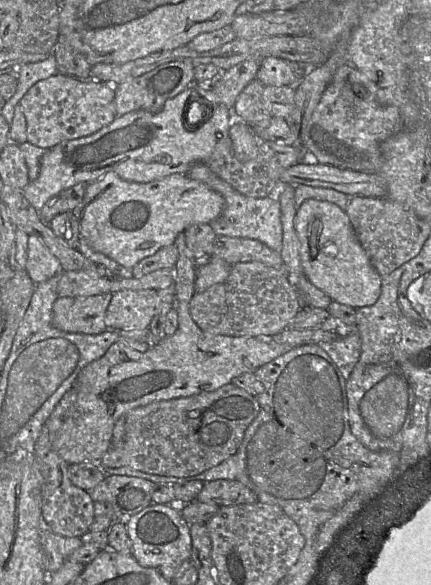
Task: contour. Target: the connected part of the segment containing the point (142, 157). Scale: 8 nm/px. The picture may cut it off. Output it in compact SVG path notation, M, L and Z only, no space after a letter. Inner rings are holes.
M190 86L177 96L168 99L158 113L145 110L132 111L116 117L109 125L89 136L58 143L47 150L42 157L39 175L23 189L24 196L37 211L40 211L50 198L61 191L78 183L95 182L109 171L115 172L120 178L129 182L148 183L172 174L186 174L195 163L206 163L219 140L229 136L230 127L234 122L239 121L234 117L232 110L225 105L212 105L208 112L208 108L204 106L203 102L202 104L193 102L193 99L199 94L207 103L209 91L210 86ZM188 111L192 114L202 111L204 120L195 127L188 125L186 121Z

